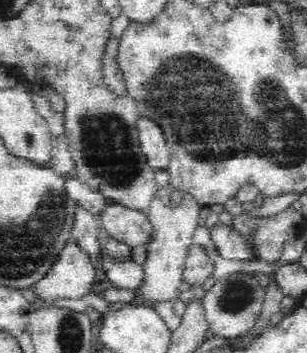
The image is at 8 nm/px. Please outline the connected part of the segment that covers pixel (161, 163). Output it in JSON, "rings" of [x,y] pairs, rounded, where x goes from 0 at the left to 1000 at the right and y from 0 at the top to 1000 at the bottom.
{"rings":[[[456,329],[446,340],[453,399],[479,465],[508,487],[534,484],[550,470],[550,431],[541,382],[528,360],[482,329]]]}

